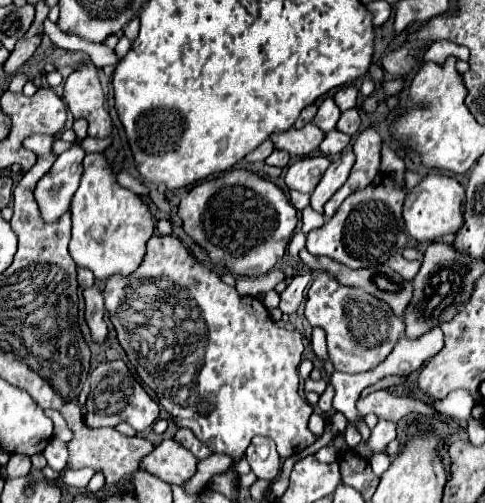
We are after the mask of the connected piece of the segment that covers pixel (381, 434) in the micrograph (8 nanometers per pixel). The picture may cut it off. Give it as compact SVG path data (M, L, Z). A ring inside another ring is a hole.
M378 419L378 425L372 429L372 437L368 443L360 443L358 447L354 447L354 451L362 457L370 457L372 451L386 451L386 445L390 441L396 439L396 423L394 421L386 421L386 419Z

